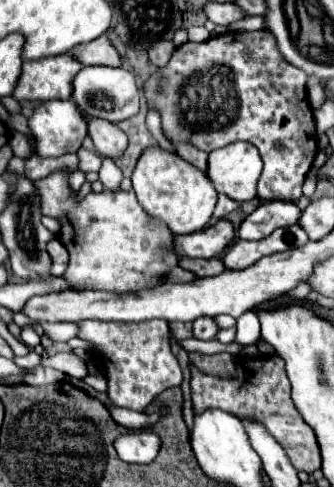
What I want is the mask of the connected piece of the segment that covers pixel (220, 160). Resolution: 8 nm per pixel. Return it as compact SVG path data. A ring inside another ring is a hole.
M233 142L209 154L209 178L219 194L237 202L257 196L257 180L263 170L259 150L249 142Z

